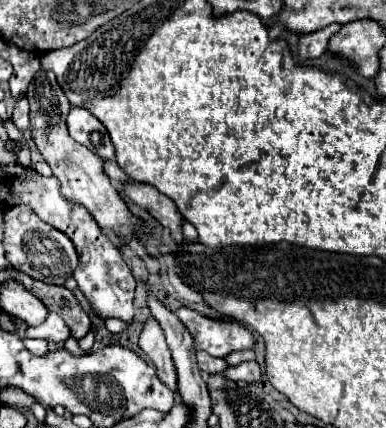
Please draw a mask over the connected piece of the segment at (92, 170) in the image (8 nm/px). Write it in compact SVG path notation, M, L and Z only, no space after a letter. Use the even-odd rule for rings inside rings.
M55 82L55 90L51 92L37 92L37 90L27 92L27 100L31 104L31 138L37 144L45 162L51 166L53 176L61 182L63 196L67 196L67 200L75 200L77 204L85 206L93 214L93 218L97 220L103 232L111 236L119 236L119 238L127 236L125 240L135 240L139 218L129 214L117 188L111 184L111 180L103 172L103 160L95 156L89 148L71 140L67 132L65 118L67 118L67 112L71 110L71 104L65 98L59 84Z

